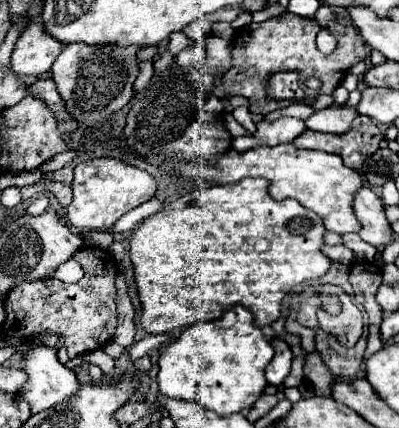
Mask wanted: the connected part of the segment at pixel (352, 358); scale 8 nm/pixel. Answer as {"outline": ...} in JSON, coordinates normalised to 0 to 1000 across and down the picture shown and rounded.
{"outline":[[[810,773],[794,778],[794,820],[810,829],[810,843],[820,848],[820,857],[845,886],[875,886],[895,876],[910,843],[915,811],[920,811],[920,778],[905,783],[900,801],[880,815],[850,806],[845,792],[825,778]]]}

